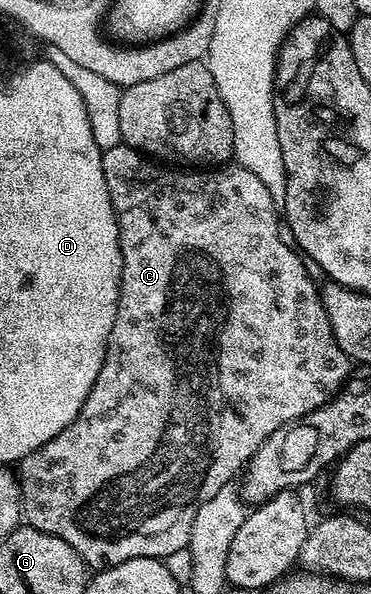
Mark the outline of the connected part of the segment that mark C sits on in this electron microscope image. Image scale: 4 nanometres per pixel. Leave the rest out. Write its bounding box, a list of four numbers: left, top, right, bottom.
[17,144,353,572]

